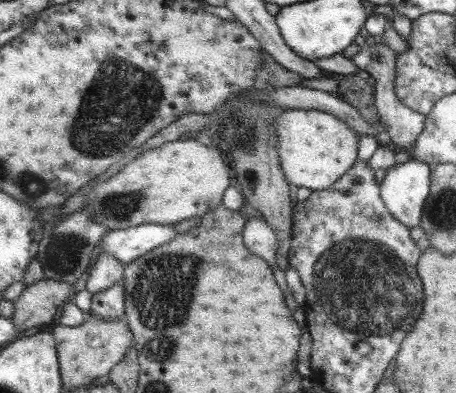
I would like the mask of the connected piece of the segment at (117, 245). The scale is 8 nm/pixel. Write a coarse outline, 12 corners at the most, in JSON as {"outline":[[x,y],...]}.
{"outline":[[167,224],[109,229],[100,252],[127,266],[176,234]]}

